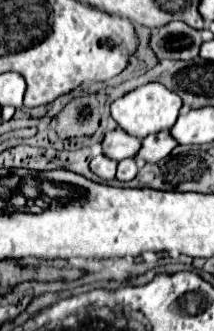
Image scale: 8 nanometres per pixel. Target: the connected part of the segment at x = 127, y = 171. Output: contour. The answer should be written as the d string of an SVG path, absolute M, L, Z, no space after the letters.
M124 159L124 161L118 163L116 179L120 179L120 181L130 181L130 179L136 177L136 173L138 173L138 167L136 167L134 159Z

